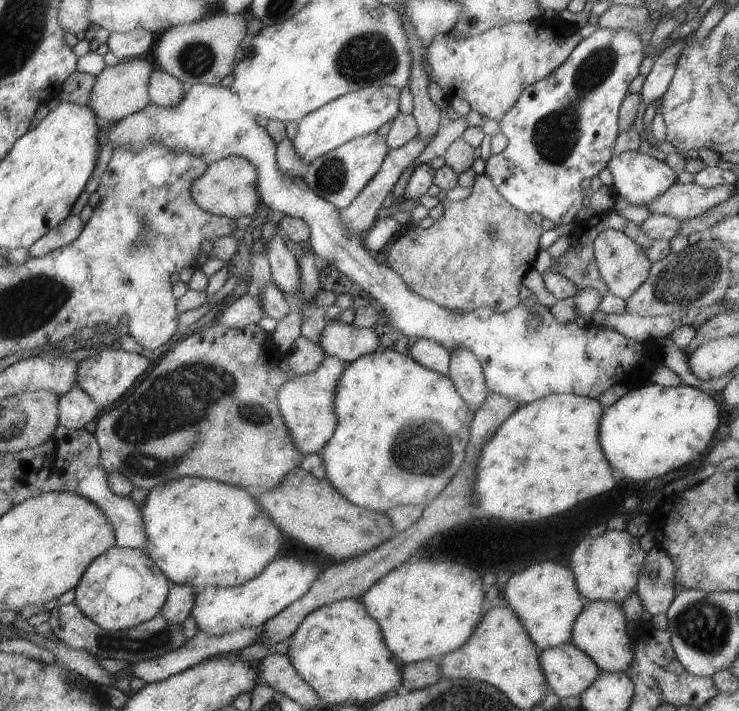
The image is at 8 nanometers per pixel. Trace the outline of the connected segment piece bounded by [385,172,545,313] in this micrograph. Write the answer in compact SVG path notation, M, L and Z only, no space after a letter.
M485 173L477 175L475 178L475 183L473 185L473 190L470 196L463 200L453 201L450 199L442 199L440 202L444 208L444 213L435 220L435 223L427 229L421 227L412 228L408 230L406 234L402 234L398 239L394 240L392 248L387 250L387 259L385 260L386 264L389 267L392 267L406 283L408 288L411 288L418 296L421 296L423 299L435 302L438 306L442 308L447 308L451 311L473 311L478 307L490 307L493 311L497 313L505 313L510 309L513 309L515 306L518 306L523 301L523 298L520 296L520 286L522 286L522 278L524 275L531 270L540 251L540 246L538 241L540 240L541 234L545 231L542 228L542 225L538 222L532 221L529 214L523 213L521 210L518 210L515 206L512 206L499 192L496 188L496 185L493 183L493 180Z

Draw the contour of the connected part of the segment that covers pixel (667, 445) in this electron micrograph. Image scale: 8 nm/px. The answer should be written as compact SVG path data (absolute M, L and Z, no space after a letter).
M644 381L630 386L629 391L616 403L604 408L599 422L599 441L604 456L614 470L620 470L622 478L632 482L646 482L671 470L692 464L712 444L714 432L720 424L720 408L714 401L713 393L691 386L666 388Z

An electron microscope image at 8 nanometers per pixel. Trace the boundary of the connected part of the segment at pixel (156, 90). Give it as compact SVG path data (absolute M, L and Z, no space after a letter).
M154 68L149 78L149 95L151 102L161 107L175 107L181 101L188 86L178 78Z

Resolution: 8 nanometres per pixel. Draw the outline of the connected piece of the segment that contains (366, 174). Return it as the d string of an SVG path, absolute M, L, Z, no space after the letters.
M377 132L356 137L310 162L303 180L318 196L339 209L349 207L380 170L384 157L390 149L386 139Z

